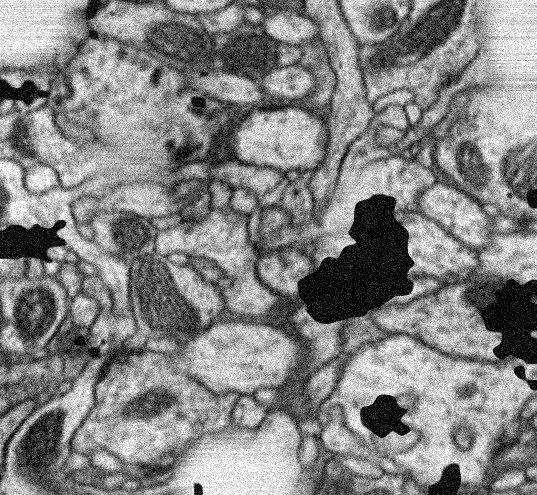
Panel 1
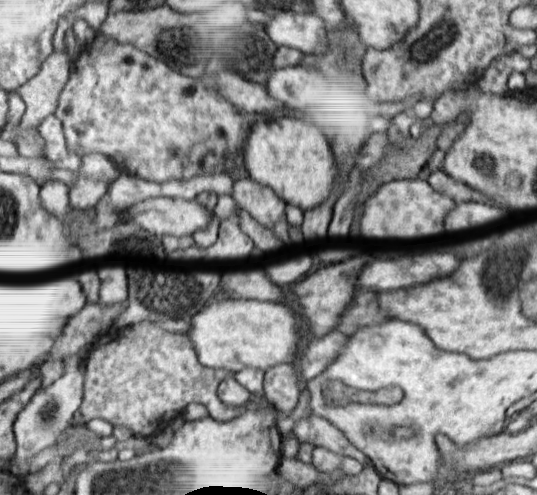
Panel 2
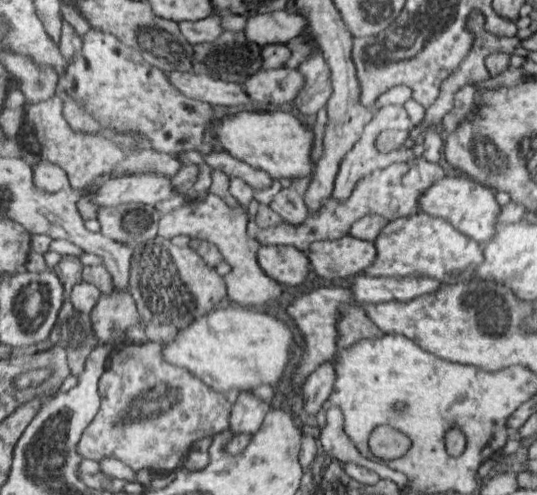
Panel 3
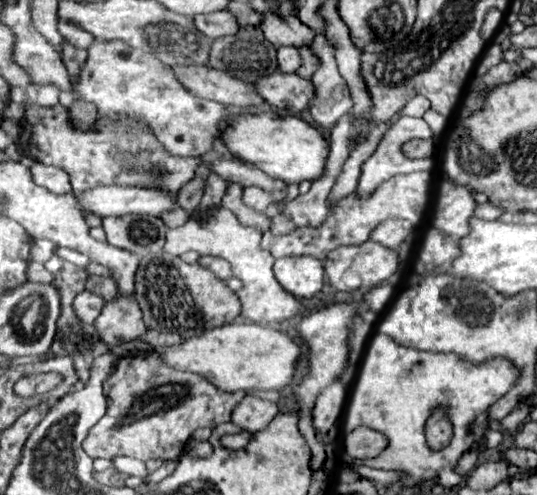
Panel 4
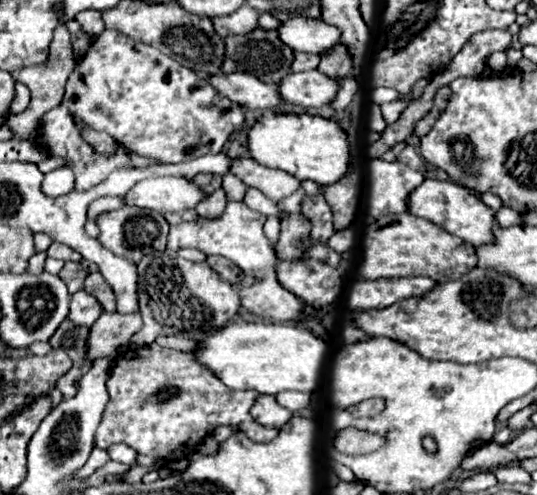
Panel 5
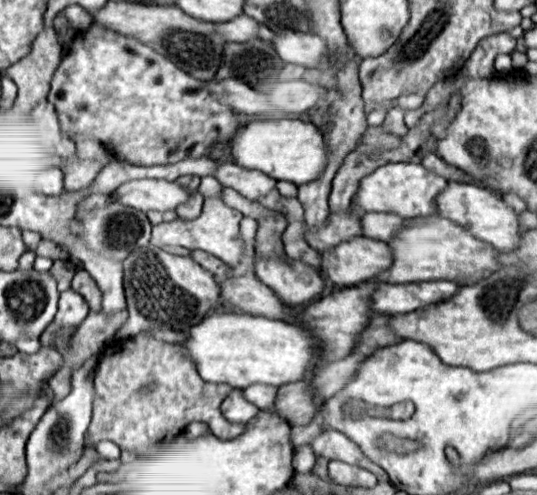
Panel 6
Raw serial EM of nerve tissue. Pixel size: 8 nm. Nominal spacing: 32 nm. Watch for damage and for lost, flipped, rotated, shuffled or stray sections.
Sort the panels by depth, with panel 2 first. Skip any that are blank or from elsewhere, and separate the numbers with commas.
2, 6, 5, 1, 3, 4

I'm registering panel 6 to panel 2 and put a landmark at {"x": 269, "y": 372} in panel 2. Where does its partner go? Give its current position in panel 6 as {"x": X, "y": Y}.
{"x": 282, "y": 389}

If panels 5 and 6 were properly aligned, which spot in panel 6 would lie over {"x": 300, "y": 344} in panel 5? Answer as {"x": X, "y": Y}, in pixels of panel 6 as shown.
{"x": 275, "y": 336}

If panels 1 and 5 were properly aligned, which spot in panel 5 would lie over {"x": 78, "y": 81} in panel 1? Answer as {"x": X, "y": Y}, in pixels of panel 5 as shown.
{"x": 94, "y": 79}

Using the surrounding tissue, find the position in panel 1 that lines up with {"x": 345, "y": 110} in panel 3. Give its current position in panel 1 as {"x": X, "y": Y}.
{"x": 350, "y": 106}

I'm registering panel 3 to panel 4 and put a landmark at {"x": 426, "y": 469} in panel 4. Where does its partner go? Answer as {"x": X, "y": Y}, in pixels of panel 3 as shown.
{"x": 443, "y": 476}

